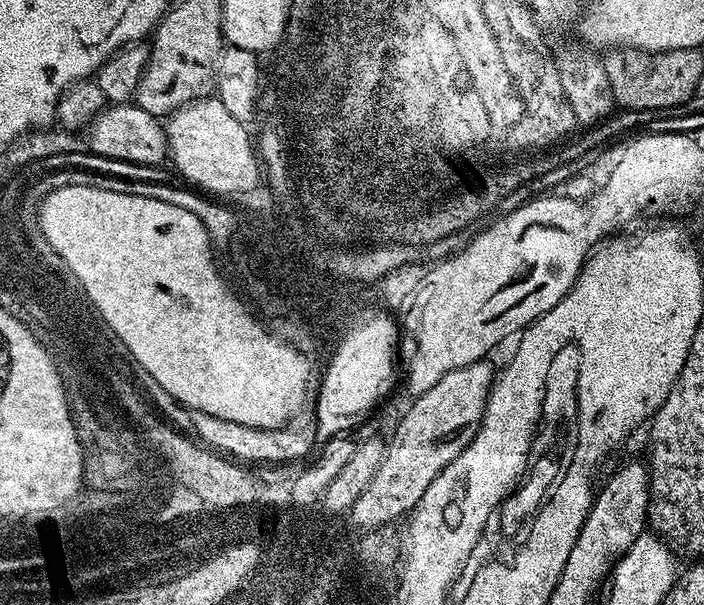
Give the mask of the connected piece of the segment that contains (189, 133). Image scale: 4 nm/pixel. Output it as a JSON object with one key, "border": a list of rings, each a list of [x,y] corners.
{"border":[[[197,98],[167,117],[170,160],[189,180],[187,183],[200,190],[208,190],[212,186],[219,189],[250,186],[255,179],[253,164],[244,153],[245,127],[235,120],[232,111],[219,98],[204,99]]]}

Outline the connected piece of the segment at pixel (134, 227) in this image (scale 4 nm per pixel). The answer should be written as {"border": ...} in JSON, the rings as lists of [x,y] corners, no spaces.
{"border":[[[75,184],[74,186],[56,186],[38,207],[40,228],[49,240],[50,246],[65,260],[66,266],[77,276],[78,282],[84,288],[89,303],[101,319],[112,328],[114,334],[125,343],[127,353],[131,359],[136,359],[146,371],[152,375],[152,380],[160,388],[165,388],[180,404],[185,404],[189,410],[204,412],[207,415],[217,416],[228,420],[229,425],[241,423],[242,426],[258,428],[282,428],[293,419],[292,415],[304,404],[308,396],[308,379],[312,376],[312,364],[307,355],[293,348],[273,343],[265,343],[259,352],[248,351],[244,356],[244,339],[246,334],[241,327],[235,326],[234,320],[239,319],[239,312],[233,299],[233,285],[228,285],[216,273],[216,260],[208,249],[210,243],[209,228],[199,220],[190,210],[174,206],[170,202],[159,201],[150,194],[135,196],[131,190],[115,192],[91,184]]]}

